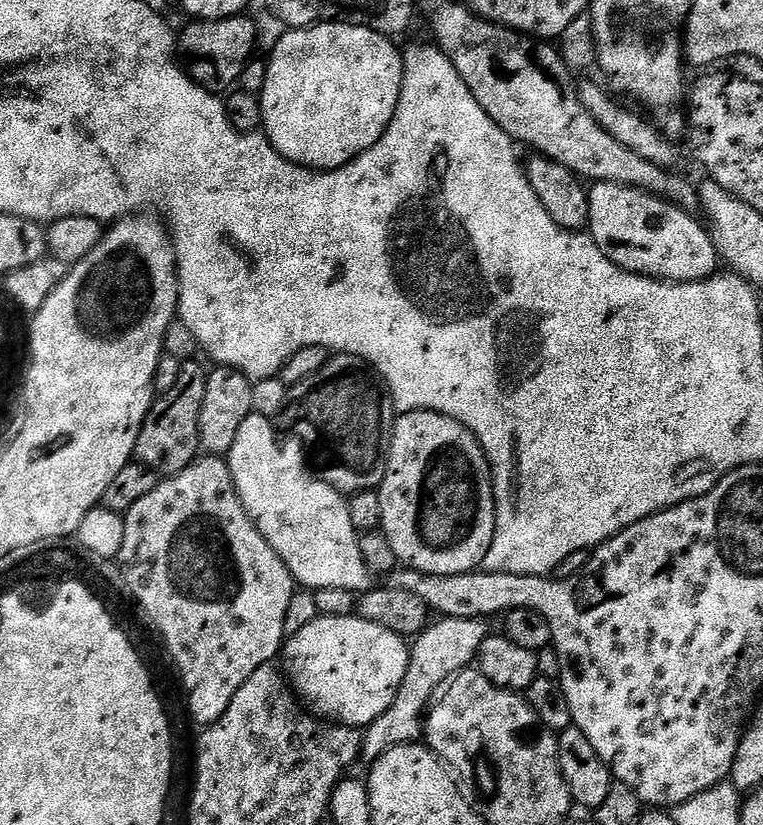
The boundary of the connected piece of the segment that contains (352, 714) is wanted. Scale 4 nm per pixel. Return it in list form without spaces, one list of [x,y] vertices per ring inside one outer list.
[[[336,616],[329,620],[317,618],[293,636],[287,637],[282,648],[283,675],[286,680],[288,675],[289,682],[296,687],[296,692],[302,699],[309,700],[316,708],[324,708],[326,715],[341,720],[348,728],[367,729],[392,705],[408,669],[410,652],[406,644],[404,648],[400,641],[403,639],[391,631],[385,631],[372,624],[359,624],[356,620],[339,620]]]

